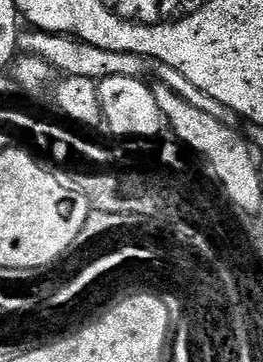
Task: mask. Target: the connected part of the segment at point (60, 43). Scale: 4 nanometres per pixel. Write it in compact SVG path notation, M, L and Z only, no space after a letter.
M41 31L19 32L18 53L44 59L50 65L51 70L58 72L59 69L59 74L62 77L83 77L97 82L108 79L112 75L128 75L129 77L150 79L155 69L153 80L157 84L167 85L172 92L180 95L180 99L192 103L192 107L197 107L199 111L208 111L208 115L216 115L216 119L220 119L220 123L225 125L237 126L240 121L238 114L233 113L228 107L224 107L224 103L216 103L216 99L204 95L204 91L200 91L200 87L194 86L189 79L184 79L184 75L180 75L180 71L176 71L173 67L167 65L157 64L155 66L147 57L128 55L118 51L100 51L100 47L92 47L92 43L84 43L65 33L44 33Z

